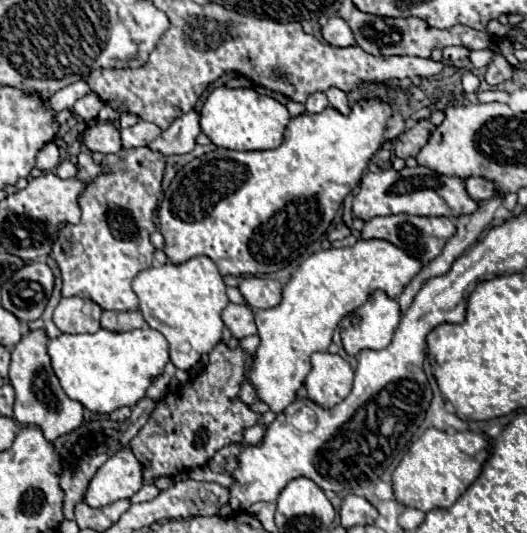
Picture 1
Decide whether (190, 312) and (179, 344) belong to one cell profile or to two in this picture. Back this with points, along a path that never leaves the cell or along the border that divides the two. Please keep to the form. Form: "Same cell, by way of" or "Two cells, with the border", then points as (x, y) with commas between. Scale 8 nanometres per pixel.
Same cell, by way of (186, 329)

